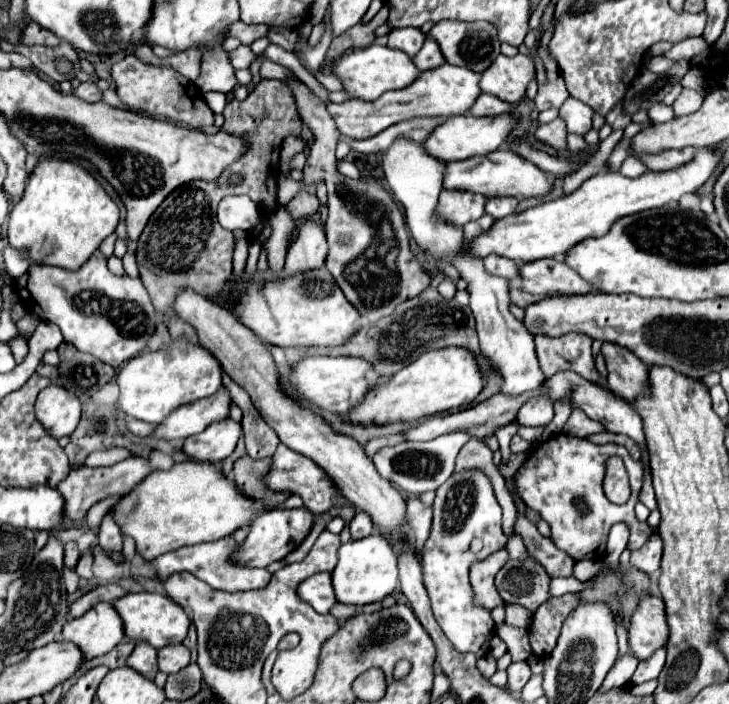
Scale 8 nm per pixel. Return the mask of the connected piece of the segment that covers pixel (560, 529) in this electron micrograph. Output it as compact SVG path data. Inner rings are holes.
M559 434L559 436L551 436L545 442L535 442L529 450L527 460L523 462L523 466L519 468L519 472L515 474L515 486L518 489L520 497L526 506L537 511L541 518L548 522L551 529L551 539L554 544L567 552L573 560L585 560L591 556L599 556L605 548L607 542L607 534L609 528L617 522L624 522L630 530L630 537L627 548L637 550L641 548L647 541L648 536L657 533L657 528L650 527L647 522L637 520L633 506L639 502L639 490L641 490L641 476L643 476L643 468L639 460L633 460L629 456L629 452L623 446L617 444L591 444L585 438L577 438L577 436L569 436L569 434ZM609 456L621 456L625 462L625 468L629 472L629 484L631 484L631 498L623 504L611 504L607 500L607 496L603 494L603 476L605 476L605 460Z

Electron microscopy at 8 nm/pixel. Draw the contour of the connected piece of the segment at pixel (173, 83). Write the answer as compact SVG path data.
M129 54L121 62L113 64L111 78L115 84L117 96L131 112L147 114L147 116L163 118L163 120L171 120L171 122L181 122L192 129L214 124L214 113L209 110L209 106L201 98L199 88L171 66L153 66L149 62L139 60L137 56Z

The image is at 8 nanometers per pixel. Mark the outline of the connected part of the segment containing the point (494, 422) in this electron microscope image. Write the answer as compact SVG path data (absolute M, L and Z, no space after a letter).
M527 392L525 396L501 396L501 394L495 394L491 396L489 400L485 402L479 402L477 406L471 406L467 410L461 410L457 414L447 414L447 416L431 416L429 420L423 420L423 424L417 424L415 428L403 432L407 440L419 440L419 442L425 442L425 440L433 440L441 434L449 434L449 432L457 432L457 430L467 430L473 438L485 438L485 436L491 436L495 432L495 428L503 426L503 424L509 424L517 418L517 412L521 408L521 404L533 396L535 392Z

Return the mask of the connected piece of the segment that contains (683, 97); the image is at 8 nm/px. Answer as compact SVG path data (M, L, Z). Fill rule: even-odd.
M683 90L679 94L679 98L673 102L673 110L675 110L675 116L681 116L681 114L689 114L689 112L695 112L703 102L703 96L695 90Z

